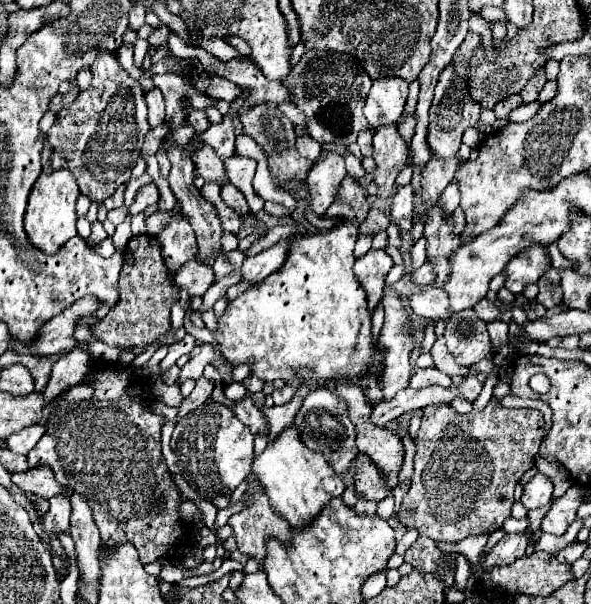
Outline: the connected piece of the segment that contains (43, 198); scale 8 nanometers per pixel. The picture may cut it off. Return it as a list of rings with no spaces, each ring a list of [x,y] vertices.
[[[59,168],[51,174],[41,172],[35,186],[31,188],[27,212],[25,212],[25,232],[29,234],[29,240],[45,254],[55,254],[69,238],[73,238],[77,234],[77,230],[75,230],[77,196],[79,196],[77,180],[67,168]]]

